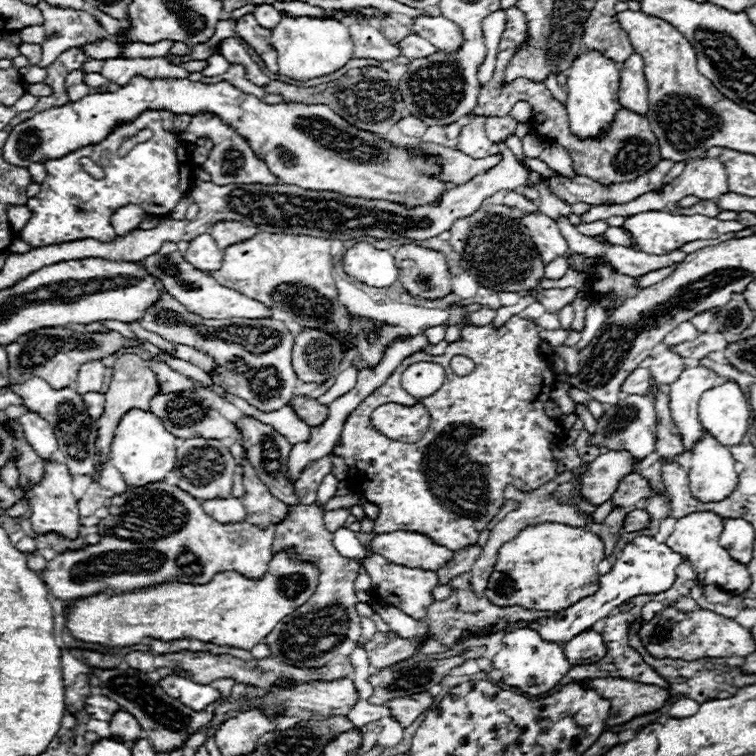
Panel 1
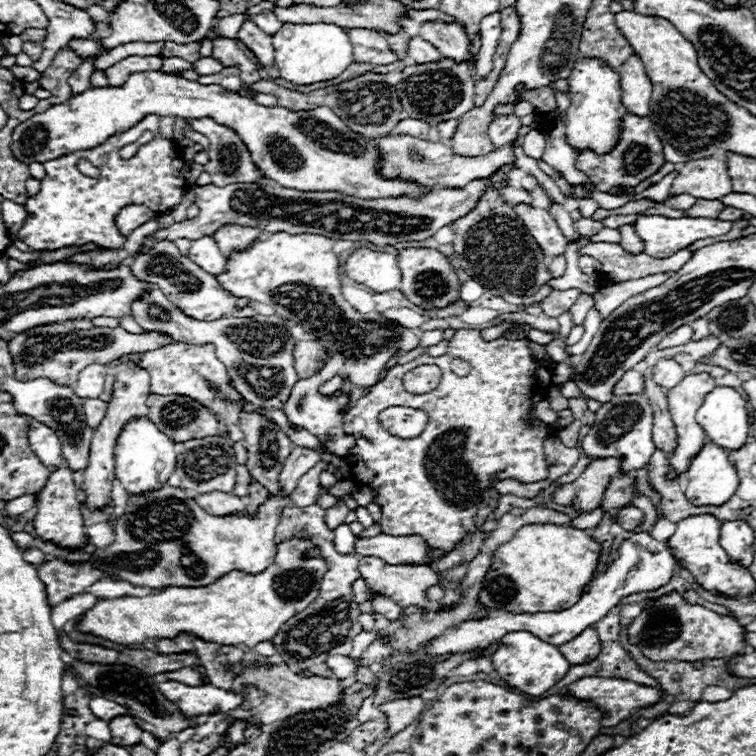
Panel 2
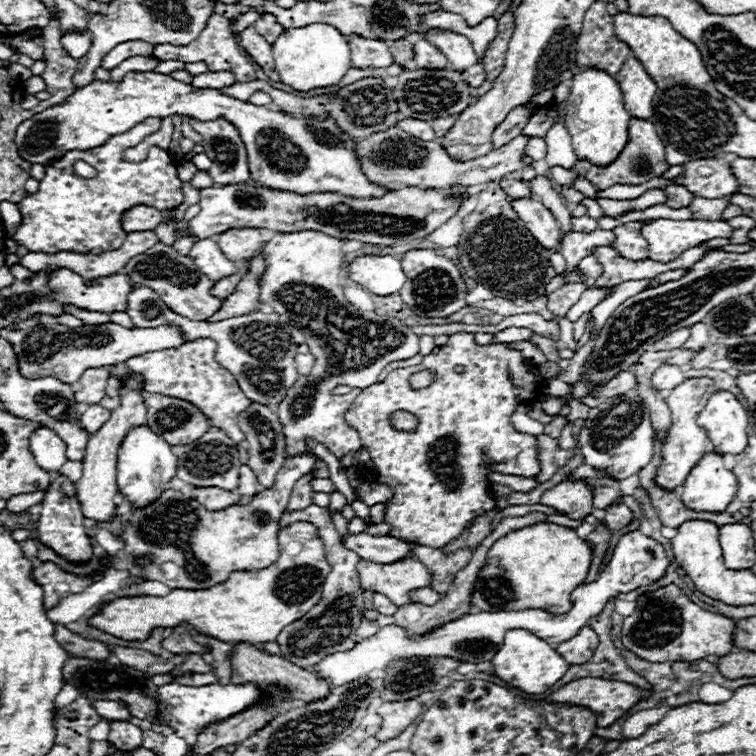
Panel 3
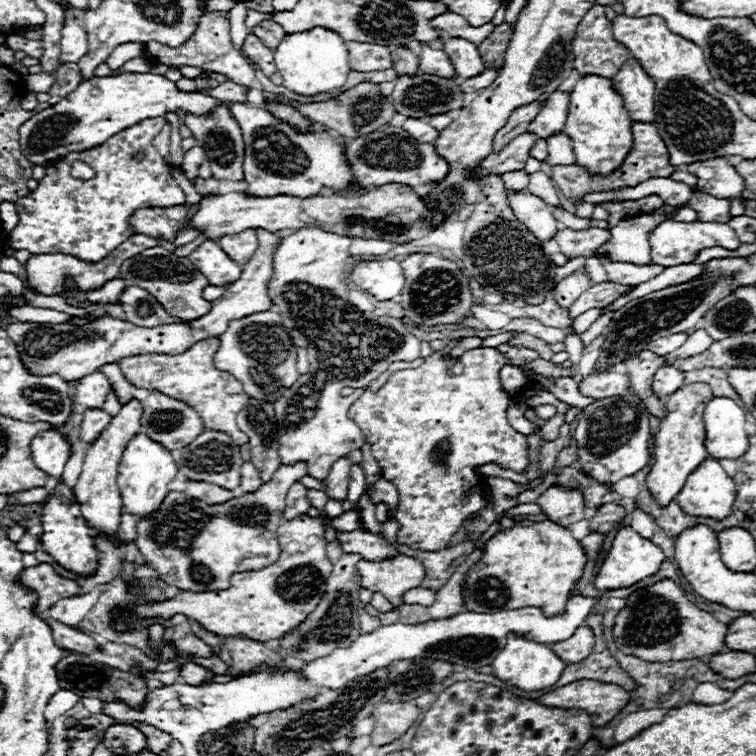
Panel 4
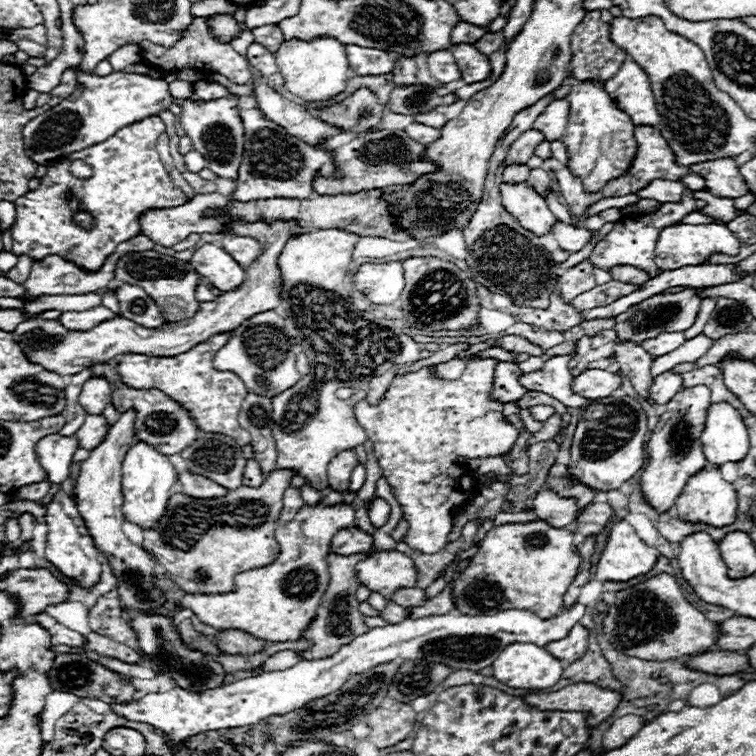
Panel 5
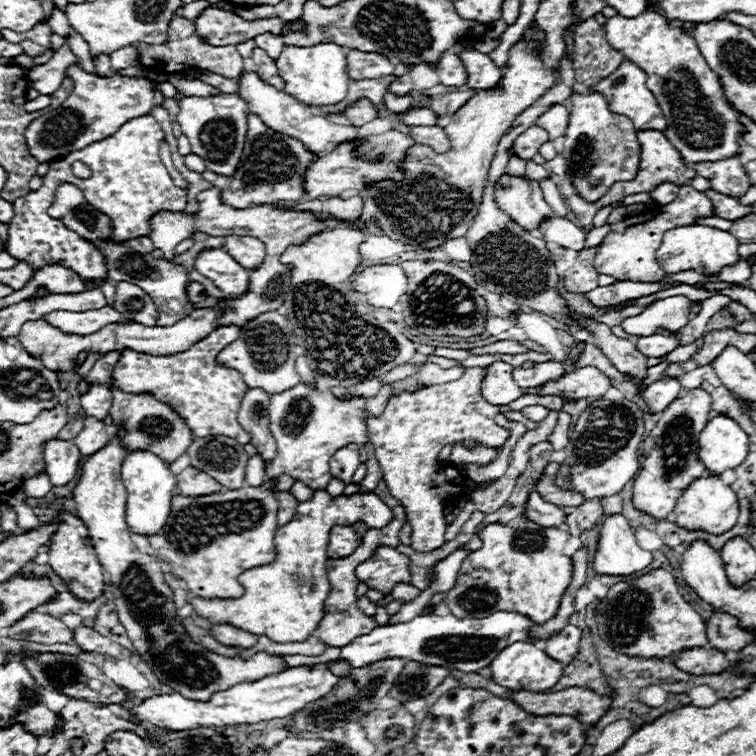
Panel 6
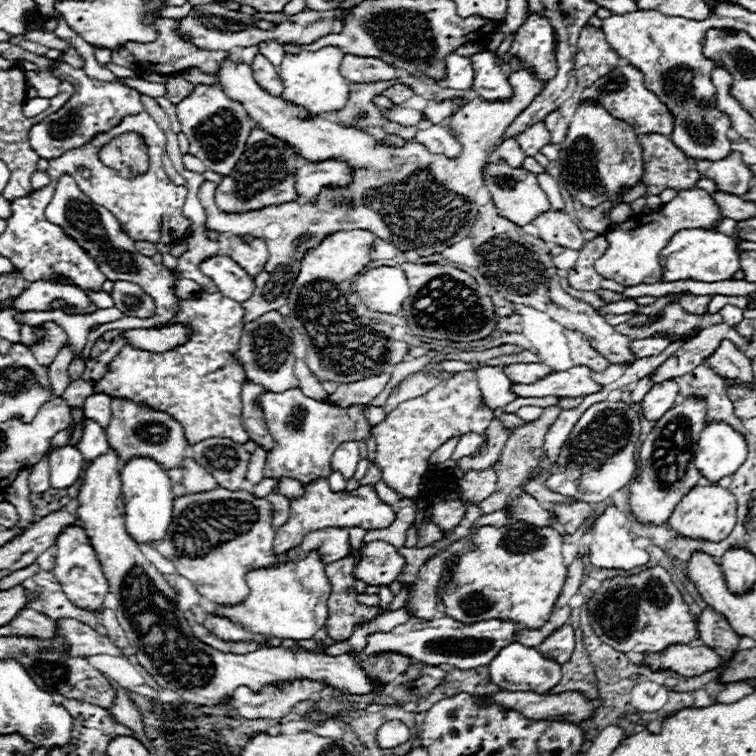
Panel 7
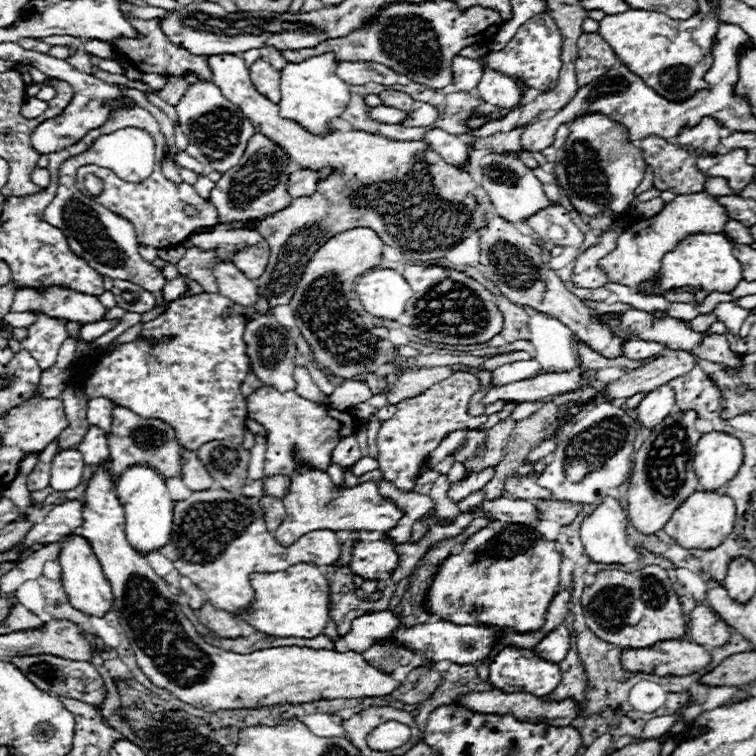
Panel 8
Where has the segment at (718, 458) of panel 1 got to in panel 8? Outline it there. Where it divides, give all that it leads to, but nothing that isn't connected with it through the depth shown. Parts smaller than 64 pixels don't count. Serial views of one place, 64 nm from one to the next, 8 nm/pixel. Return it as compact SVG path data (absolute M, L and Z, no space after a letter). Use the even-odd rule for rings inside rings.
M696 490L674 510L672 520L664 526L666 534L678 540L684 548L714 548L726 540L736 522L736 506L734 500L726 494L718 494L716 490Z

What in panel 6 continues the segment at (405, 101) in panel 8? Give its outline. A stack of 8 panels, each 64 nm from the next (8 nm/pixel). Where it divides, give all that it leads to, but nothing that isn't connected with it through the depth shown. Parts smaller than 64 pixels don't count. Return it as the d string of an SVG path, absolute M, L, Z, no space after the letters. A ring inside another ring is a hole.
M410 74L398 76L398 78L390 84L390 88L388 88L388 92L394 92L394 94L406 94L406 92L410 92L410 90L412 90L412 78L410 78Z

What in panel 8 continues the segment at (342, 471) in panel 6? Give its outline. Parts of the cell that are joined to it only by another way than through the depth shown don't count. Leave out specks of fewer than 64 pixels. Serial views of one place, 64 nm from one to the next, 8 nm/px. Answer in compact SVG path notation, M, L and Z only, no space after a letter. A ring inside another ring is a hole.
M354 436L342 438L338 442L338 448L332 452L332 462L344 470L352 468L360 458L362 458L362 454L360 454L360 448L358 448L358 442Z

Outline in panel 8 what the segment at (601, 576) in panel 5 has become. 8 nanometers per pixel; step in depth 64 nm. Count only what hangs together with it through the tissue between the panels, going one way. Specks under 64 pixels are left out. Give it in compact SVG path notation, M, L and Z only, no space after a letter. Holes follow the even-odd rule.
M606 496L606 500L588 518L584 518L584 522L580 526L580 536L582 536L582 544L586 548L586 554L592 562L624 564L624 566L630 564L630 562L642 562L644 556L628 544L626 522L628 522L626 510L612 496Z

